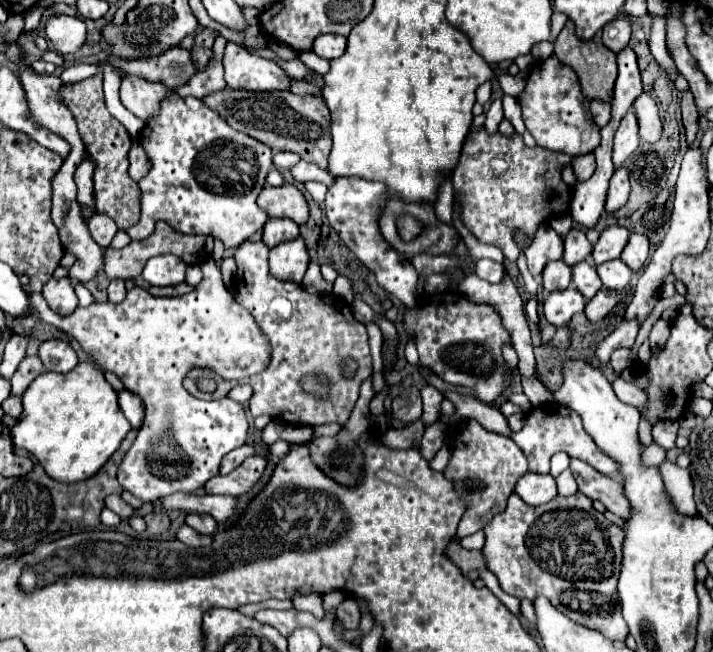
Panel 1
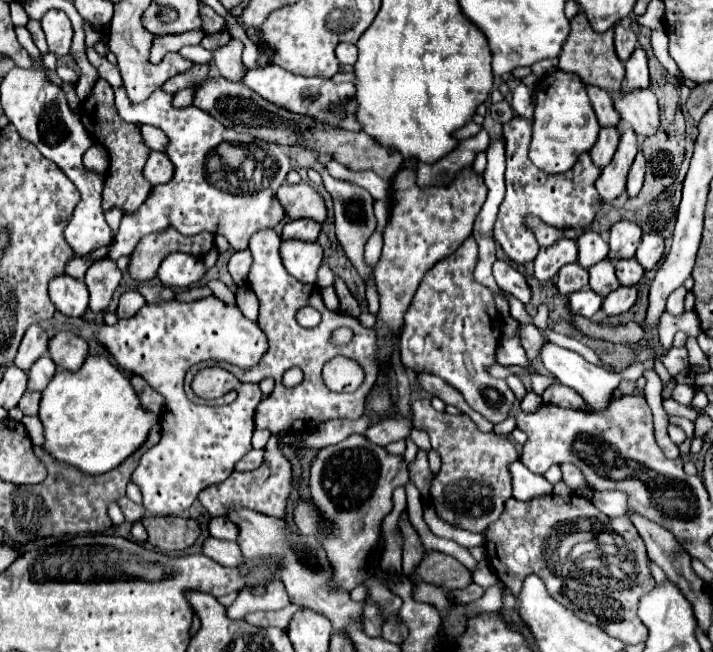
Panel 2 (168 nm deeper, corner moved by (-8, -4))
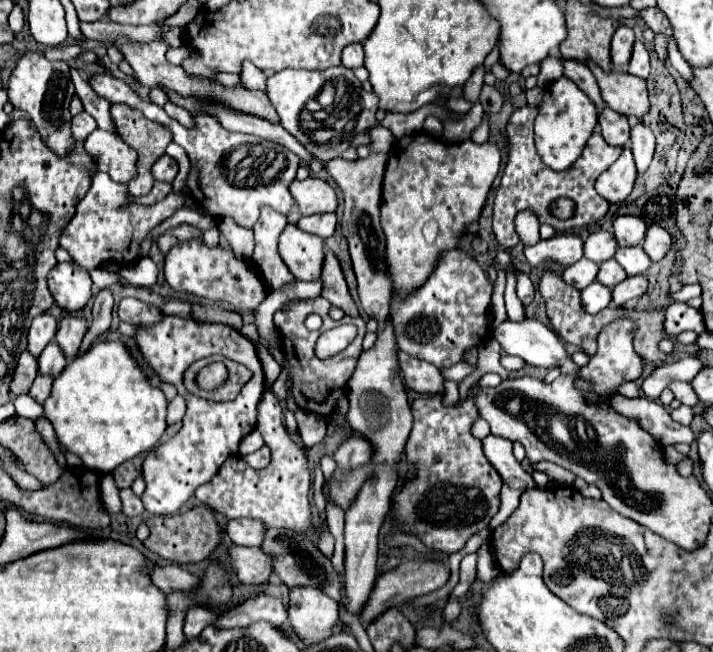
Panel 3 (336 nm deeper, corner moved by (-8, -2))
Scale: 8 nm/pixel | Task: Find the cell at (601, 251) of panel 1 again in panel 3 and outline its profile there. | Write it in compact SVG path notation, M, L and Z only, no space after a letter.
M618 216L614 220L614 238L618 246L638 246L644 240L646 224L638 216Z

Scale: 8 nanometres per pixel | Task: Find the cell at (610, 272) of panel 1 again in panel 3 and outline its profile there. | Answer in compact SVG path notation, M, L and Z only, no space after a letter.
M632 246L632 248L618 248L616 250L616 262L626 270L628 276L638 276L638 274L646 274L646 270L650 268L650 260L644 254L642 246Z

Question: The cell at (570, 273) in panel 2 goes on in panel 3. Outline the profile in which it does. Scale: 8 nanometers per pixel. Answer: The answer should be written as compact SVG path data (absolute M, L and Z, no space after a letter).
M582 258L582 260L578 260L576 264L568 266L568 268L564 270L562 278L564 278L566 284L574 286L576 290L584 290L588 284L594 282L596 274L598 274L598 264Z

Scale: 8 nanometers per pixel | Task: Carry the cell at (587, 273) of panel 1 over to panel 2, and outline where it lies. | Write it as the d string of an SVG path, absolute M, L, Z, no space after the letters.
M608 258L588 268L588 272L590 272L590 288L600 296L608 296L616 288L620 288L620 282L614 274L614 264Z

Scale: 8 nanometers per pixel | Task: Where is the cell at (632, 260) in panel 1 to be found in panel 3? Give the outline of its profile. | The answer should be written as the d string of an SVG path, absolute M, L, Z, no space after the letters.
M650 226L648 232L646 232L642 248L644 248L644 252L648 254L648 258L652 262L658 262L658 260L662 260L666 256L666 252L670 250L670 244L672 244L670 234L664 228Z

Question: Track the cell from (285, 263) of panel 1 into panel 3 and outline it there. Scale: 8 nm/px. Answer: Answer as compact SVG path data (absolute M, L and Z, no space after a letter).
M288 224L280 234L278 252L296 280L318 280L324 262L324 240Z

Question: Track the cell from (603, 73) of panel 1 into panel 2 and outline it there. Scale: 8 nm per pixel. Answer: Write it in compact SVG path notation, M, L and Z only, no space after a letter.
M578 12L572 20L572 30L568 40L562 46L562 54L560 54L560 70L564 72L574 72L580 76L580 80L584 84L590 86L598 86L608 90L610 94L618 94L622 80L624 80L624 64L618 60L616 52L614 52L614 30L610 28L608 32L594 32L588 24L588 18L584 16L584 12Z

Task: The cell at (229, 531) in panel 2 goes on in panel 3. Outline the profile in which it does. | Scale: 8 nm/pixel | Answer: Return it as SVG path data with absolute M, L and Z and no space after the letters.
M234 518L226 524L226 534L234 544L240 546L260 546L260 538L264 534L264 524L250 518Z

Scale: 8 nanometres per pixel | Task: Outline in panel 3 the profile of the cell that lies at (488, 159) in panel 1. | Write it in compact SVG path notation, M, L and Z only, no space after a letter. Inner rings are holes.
M524 106L524 108L518 108L508 120L510 150L508 150L508 162L506 162L506 168L502 174L502 182L496 192L496 200L494 200L494 222L492 222L492 230L504 248L514 248L520 242L520 238L514 230L514 216L520 210L530 208L540 216L540 222L554 226L558 232L566 232L566 230L580 228L580 226L586 226L586 224L600 220L608 212L608 206L610 206L594 190L594 182L606 168L610 168L616 162L622 148L608 146L604 142L604 138L598 132L594 132L584 148L584 154L574 162L574 166L570 166L564 172L546 170L540 162L540 156L536 154L536 148L534 148L534 132L532 132L534 118L536 118L536 108ZM560 198L570 198L576 204L574 214L566 220L556 218L550 210L550 206Z

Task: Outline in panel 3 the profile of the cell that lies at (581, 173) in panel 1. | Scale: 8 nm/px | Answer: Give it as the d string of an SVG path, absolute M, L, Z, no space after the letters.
M608 106L598 116L600 134L610 146L624 146L630 140L630 126L628 118L622 114L616 114L614 110L608 110Z

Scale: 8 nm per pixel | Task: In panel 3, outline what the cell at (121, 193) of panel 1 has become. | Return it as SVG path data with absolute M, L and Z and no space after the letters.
M112 104L112 106L110 106L110 114L112 114L112 122L114 122L114 126L116 126L116 134L118 134L130 148L134 148L134 150L138 152L136 176L134 176L130 182L126 182L128 192L130 192L132 196L136 196L136 198L138 198L138 196L146 196L146 194L152 190L152 184L154 184L154 178L152 178L152 174L150 174L150 168L152 168L152 164L164 154L166 146L172 142L172 132L170 132L166 126L162 126L162 124L158 124L158 122L154 122L154 120L144 118L142 114L136 114L134 110L128 110L128 106L124 106L124 104Z

